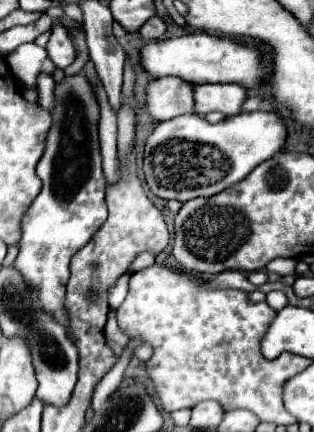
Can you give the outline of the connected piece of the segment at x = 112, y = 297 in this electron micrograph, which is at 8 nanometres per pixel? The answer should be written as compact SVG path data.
M122 275L122 277L110 287L110 291L106 291L106 301L108 301L110 309L116 309L116 307L124 301L126 293L128 293L128 275Z

